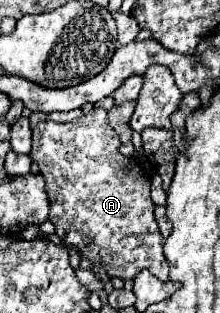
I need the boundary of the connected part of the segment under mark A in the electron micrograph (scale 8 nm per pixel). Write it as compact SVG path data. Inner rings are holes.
M93 109L91 113L69 123L41 121L35 125L29 157L39 165L45 179L45 191L49 195L49 221L55 225L55 233L67 247L77 249L81 257L93 263L103 263L109 279L135 279L143 269L149 269L157 279L169 281L169 263L163 255L163 237L159 233L153 215L155 205L149 195L151 177L135 157L121 155L119 147L121 141L109 127L105 109Z

